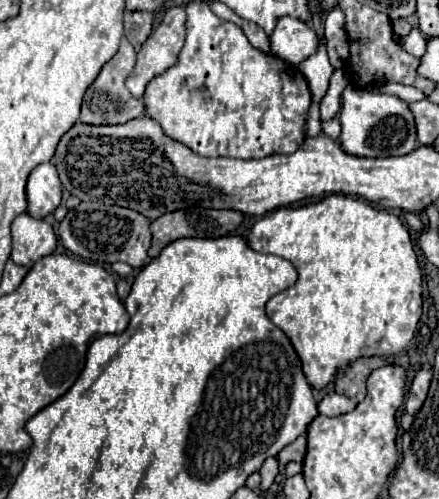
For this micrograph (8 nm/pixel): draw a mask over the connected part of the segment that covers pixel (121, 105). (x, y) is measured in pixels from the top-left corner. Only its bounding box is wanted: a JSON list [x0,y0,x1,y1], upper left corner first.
[80,38,144,126]

